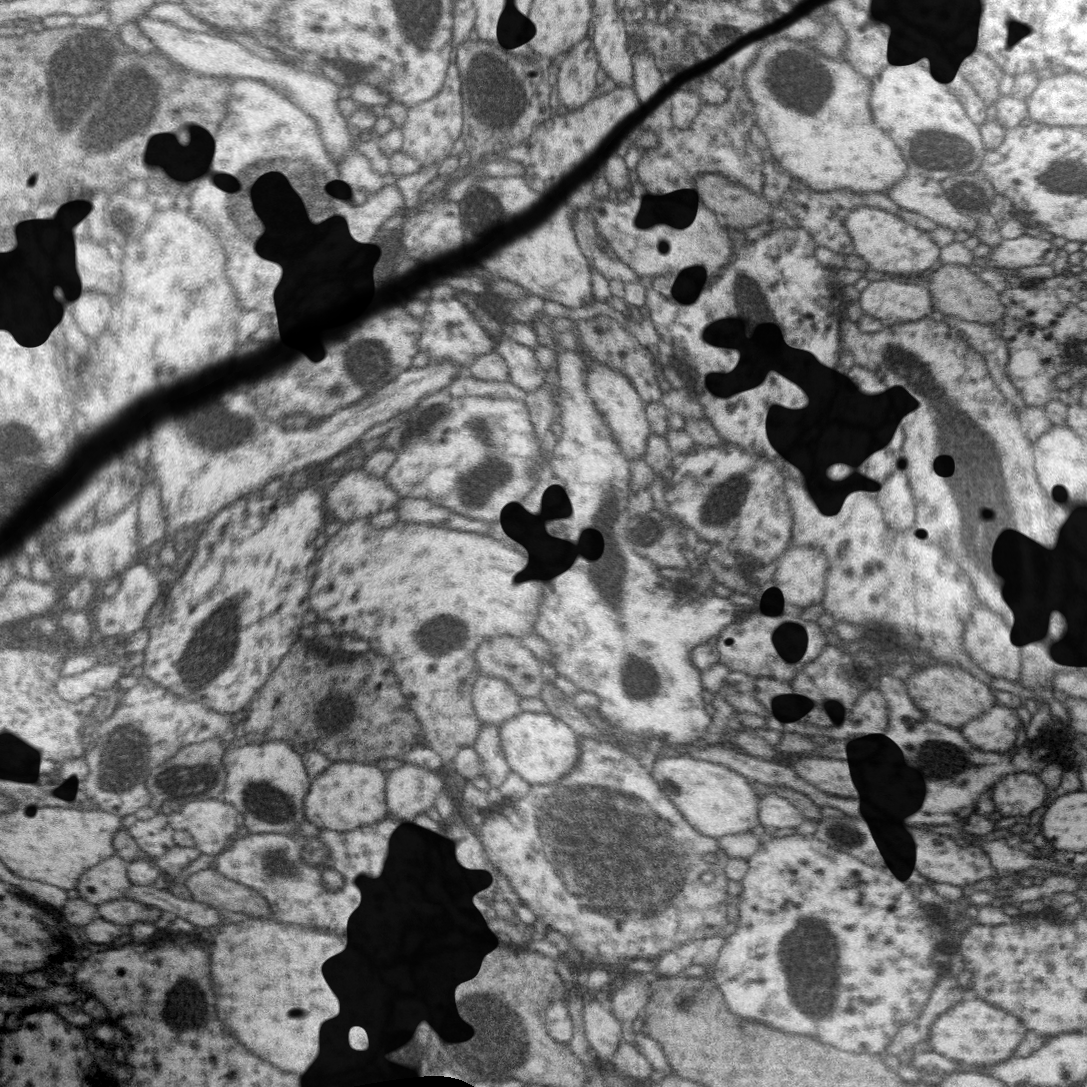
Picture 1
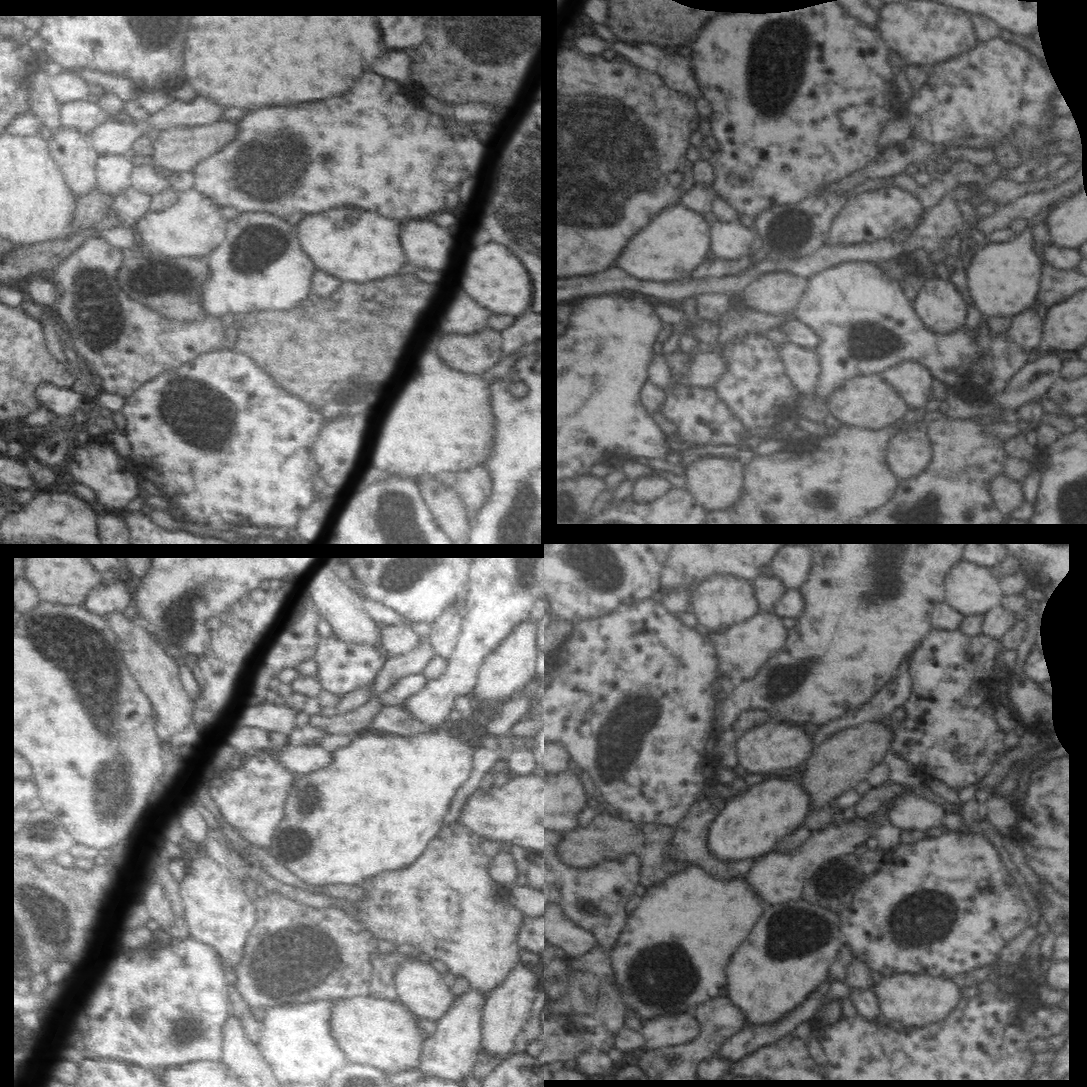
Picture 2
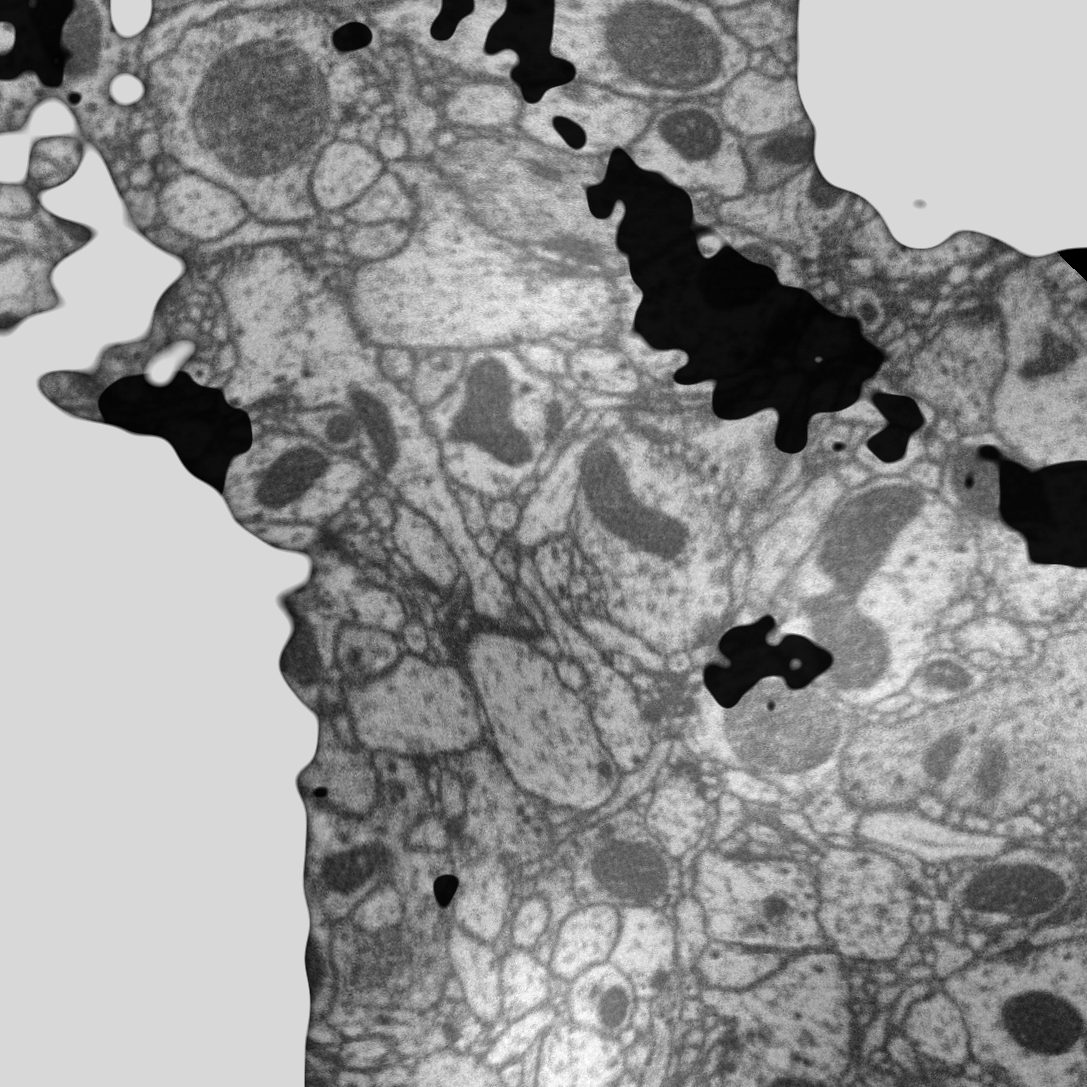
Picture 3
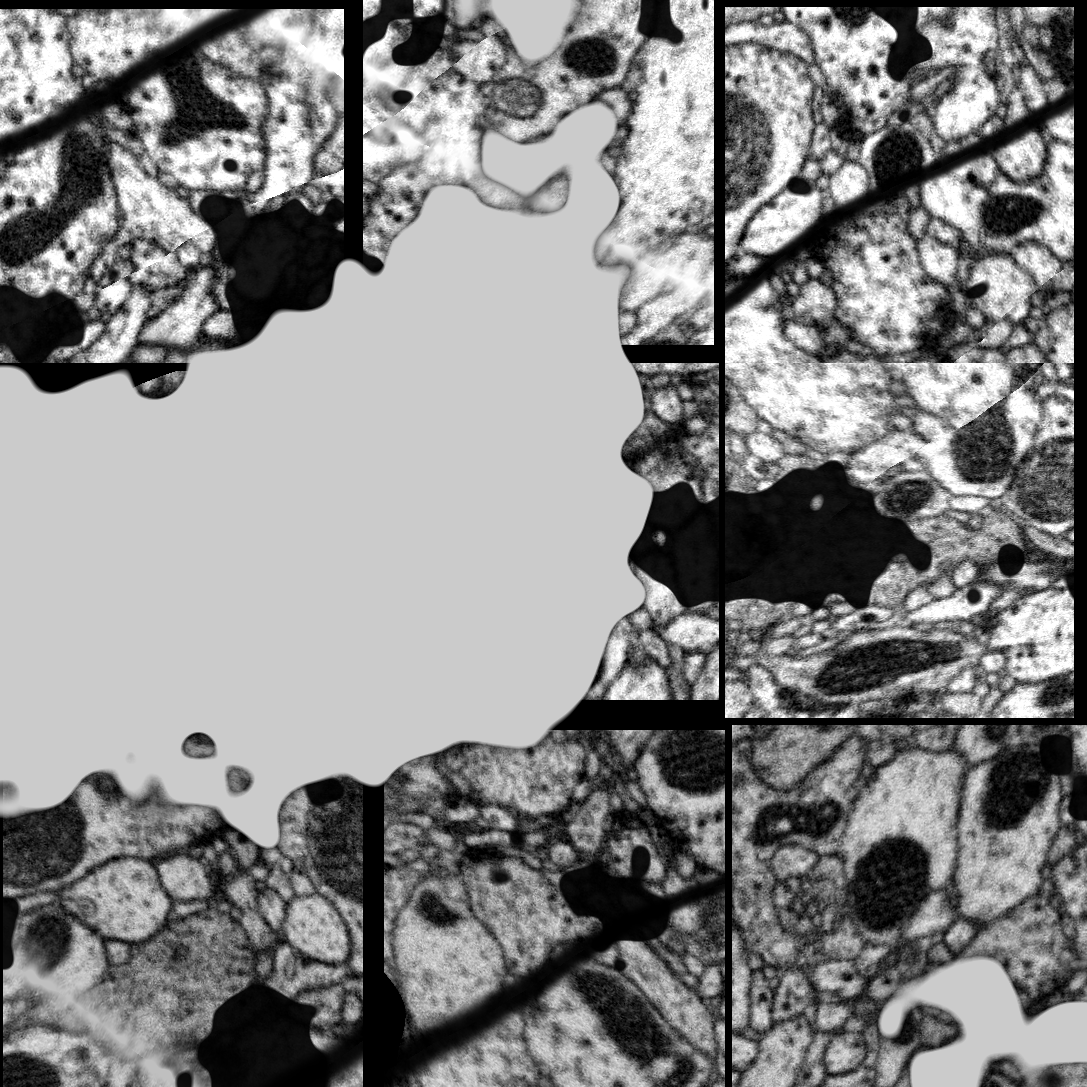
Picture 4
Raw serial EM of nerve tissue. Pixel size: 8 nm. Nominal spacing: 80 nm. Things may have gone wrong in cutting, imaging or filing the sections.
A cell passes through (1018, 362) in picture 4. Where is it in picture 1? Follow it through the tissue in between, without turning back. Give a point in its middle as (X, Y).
(994, 647)

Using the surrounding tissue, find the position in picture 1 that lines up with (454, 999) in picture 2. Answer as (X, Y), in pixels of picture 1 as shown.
(603, 62)

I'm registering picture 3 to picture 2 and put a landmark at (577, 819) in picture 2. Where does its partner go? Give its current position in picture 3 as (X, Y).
(347, 735)

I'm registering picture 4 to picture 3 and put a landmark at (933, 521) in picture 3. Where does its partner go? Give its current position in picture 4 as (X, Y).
(557, 1006)

